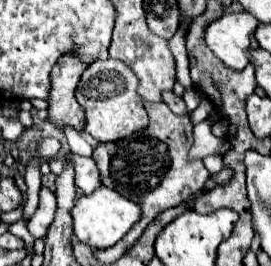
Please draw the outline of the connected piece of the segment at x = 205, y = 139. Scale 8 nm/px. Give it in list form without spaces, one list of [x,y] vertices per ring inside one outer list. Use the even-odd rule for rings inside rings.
[[[204,119],[198,125],[194,125],[194,145],[190,149],[192,159],[202,159],[206,155],[222,153],[224,149],[228,149],[228,141],[214,137],[210,127],[212,127],[210,119]]]

